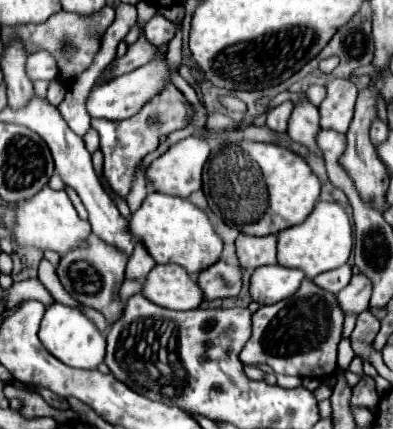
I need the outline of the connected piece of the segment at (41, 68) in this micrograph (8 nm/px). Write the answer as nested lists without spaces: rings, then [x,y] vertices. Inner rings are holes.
[[[48,52],[30,54],[26,60],[26,74],[32,82],[36,80],[52,80],[58,78],[58,66]]]

